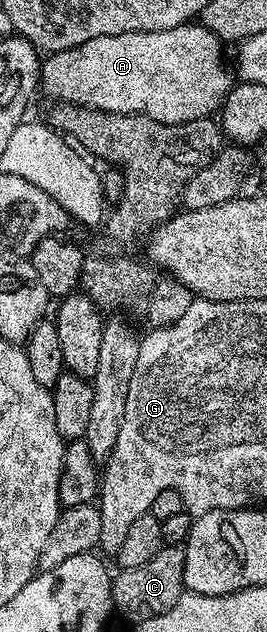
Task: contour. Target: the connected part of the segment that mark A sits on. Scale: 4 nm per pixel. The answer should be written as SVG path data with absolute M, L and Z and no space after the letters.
M188 23L181 27L169 27L169 31L137 31L136 33L126 33L125 35L105 35L101 39L89 39L77 47L69 47L60 53L44 56L42 58L42 61L44 60L43 69L41 61L41 68L38 70L39 84L42 92L45 91L49 96L55 97L51 99L59 103L77 105L85 109L100 109L110 113L140 113L149 119L157 119L157 123L176 125L177 123L185 123L193 119L211 117L222 110L223 103L227 100L227 95L233 88L233 73L232 70L231 73L227 70L227 65L223 62L222 48L224 46L221 44L219 36L198 23Z

